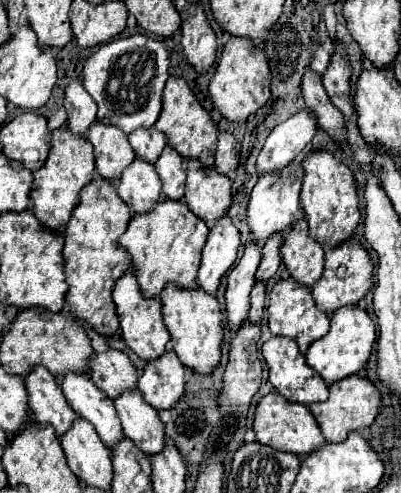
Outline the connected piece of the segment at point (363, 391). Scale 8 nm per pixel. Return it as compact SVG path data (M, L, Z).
M355 375L355 377L345 377L343 381L331 385L329 387L329 399L323 403L309 405L309 411L315 415L325 439L329 443L339 443L339 441L345 441L351 431L371 427L371 423L379 415L381 399L383 399L381 391L369 379Z

